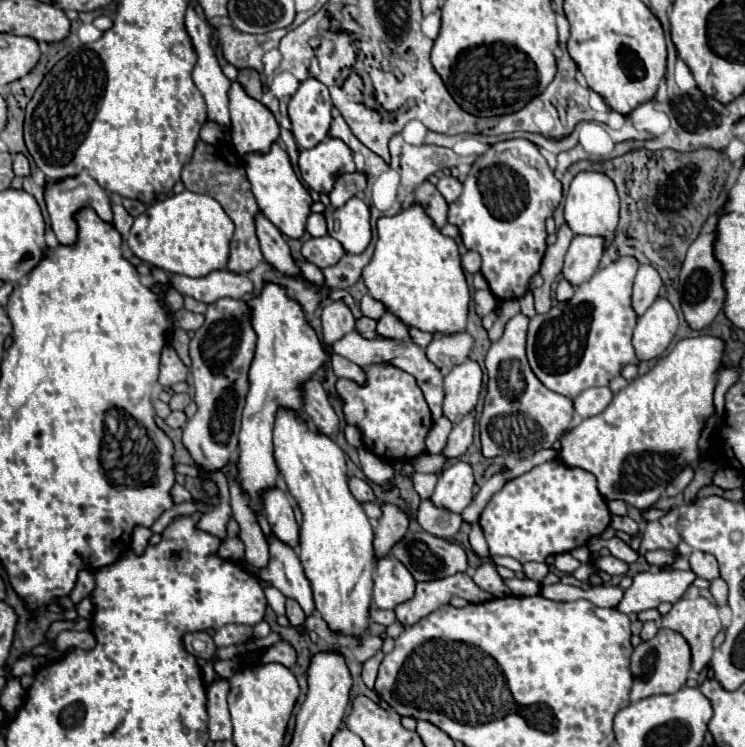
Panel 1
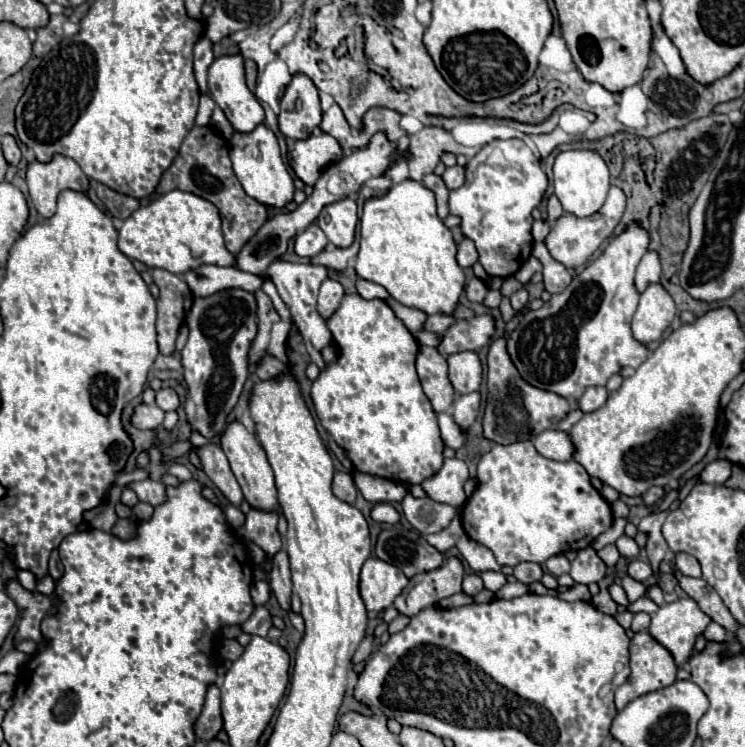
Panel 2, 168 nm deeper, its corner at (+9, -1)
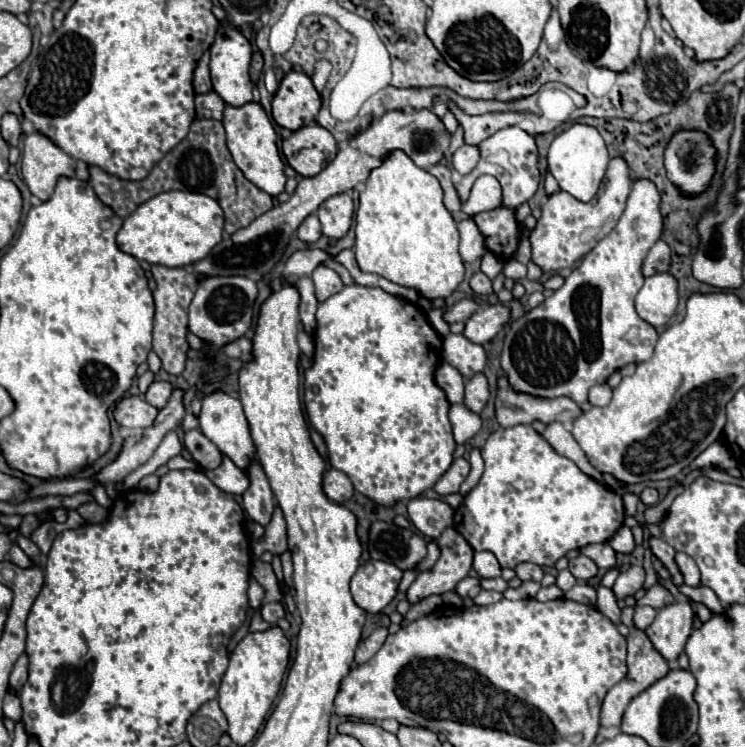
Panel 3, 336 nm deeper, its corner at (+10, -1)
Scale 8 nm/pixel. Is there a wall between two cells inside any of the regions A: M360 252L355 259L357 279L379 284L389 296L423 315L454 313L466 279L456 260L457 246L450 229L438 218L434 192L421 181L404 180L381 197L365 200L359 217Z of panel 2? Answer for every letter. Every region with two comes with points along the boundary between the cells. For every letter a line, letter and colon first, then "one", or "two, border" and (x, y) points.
A: one

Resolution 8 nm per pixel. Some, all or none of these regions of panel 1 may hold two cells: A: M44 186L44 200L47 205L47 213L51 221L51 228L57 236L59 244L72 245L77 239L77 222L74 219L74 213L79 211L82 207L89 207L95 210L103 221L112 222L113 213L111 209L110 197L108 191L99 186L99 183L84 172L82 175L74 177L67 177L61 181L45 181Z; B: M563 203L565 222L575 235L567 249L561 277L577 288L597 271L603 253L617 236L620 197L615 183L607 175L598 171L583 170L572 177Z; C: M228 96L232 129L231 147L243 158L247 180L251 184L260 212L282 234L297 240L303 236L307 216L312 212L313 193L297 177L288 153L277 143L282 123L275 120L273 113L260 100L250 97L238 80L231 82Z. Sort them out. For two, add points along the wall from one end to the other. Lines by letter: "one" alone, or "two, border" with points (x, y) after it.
A: one
B: two, border (575, 234), (600, 234), (605, 239), (607, 246)
C: two, border (276, 142), (264, 152), (251, 151), (242, 156)

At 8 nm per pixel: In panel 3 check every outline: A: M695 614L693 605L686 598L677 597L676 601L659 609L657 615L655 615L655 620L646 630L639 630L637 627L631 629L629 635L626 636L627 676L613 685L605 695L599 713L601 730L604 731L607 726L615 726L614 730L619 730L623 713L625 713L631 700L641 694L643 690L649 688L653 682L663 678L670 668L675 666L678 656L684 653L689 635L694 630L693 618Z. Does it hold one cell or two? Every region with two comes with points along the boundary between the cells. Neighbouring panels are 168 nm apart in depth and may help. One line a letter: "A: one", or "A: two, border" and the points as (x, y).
A: two, border (644, 630), (652, 646), (672, 666)

